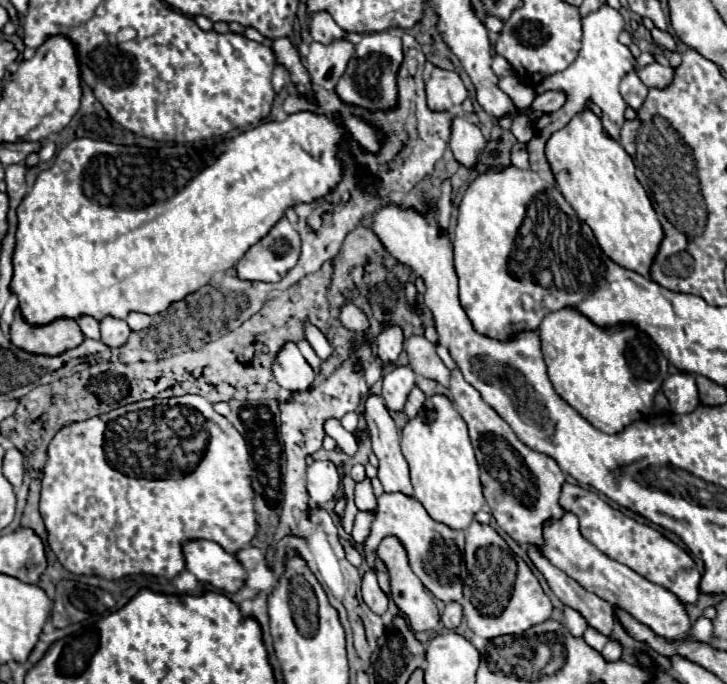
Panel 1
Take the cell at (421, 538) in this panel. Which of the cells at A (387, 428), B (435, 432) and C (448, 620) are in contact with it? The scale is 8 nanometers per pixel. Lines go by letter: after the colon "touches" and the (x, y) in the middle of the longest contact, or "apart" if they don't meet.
A: touches (398, 491)
B: touches (434, 518)
C: touches (452, 601)

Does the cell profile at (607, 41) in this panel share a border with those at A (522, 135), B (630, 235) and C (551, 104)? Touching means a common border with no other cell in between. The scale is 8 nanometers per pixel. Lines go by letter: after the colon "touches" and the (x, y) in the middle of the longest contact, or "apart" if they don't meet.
A: touches (533, 134)
B: touches (550, 136)
C: touches (564, 101)

